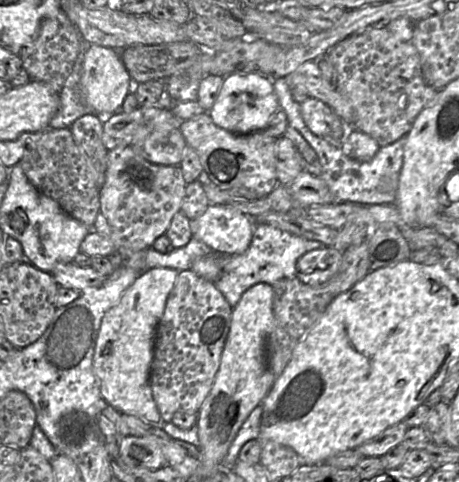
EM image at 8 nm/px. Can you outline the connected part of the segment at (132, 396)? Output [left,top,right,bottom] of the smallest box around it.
[93,267,179,426]

